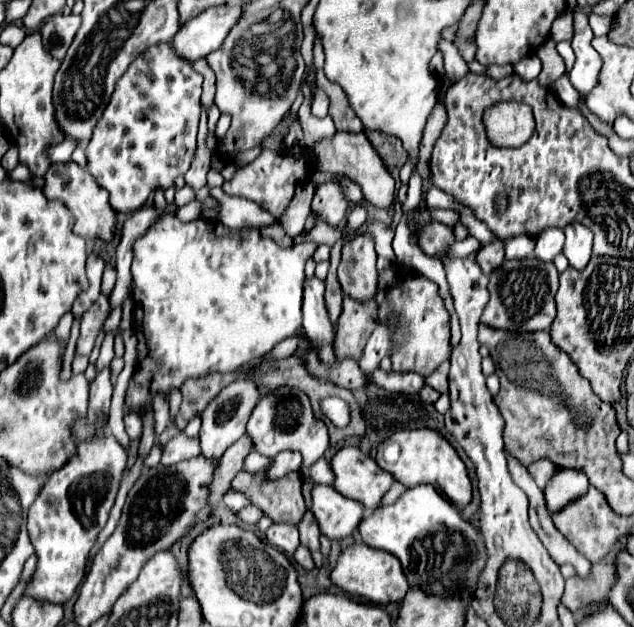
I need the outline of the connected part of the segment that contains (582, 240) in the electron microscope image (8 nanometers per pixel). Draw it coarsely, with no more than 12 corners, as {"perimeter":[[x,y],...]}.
{"perimeter":[[573,222],[565,226],[563,254],[583,270],[591,258],[593,234]]}

